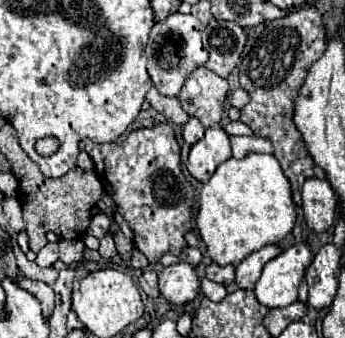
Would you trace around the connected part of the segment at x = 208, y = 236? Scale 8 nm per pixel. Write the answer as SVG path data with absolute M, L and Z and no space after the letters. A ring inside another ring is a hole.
M247 152L243 158L227 158L203 184L199 194L197 228L209 256L219 266L237 266L253 250L281 242L295 224L291 186L273 154Z

